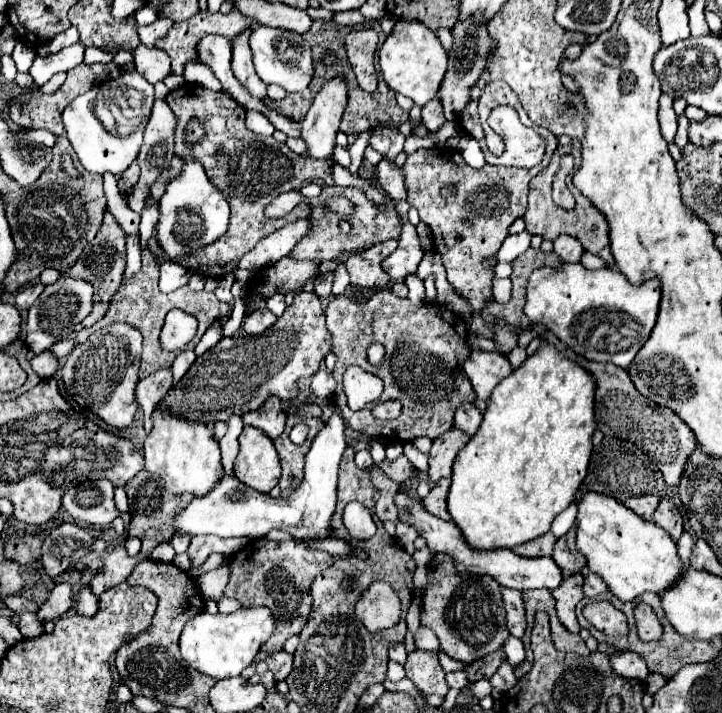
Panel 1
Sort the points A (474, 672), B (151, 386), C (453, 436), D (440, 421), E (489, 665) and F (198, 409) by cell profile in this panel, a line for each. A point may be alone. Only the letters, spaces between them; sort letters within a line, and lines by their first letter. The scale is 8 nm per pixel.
A E
B
C
D
F

